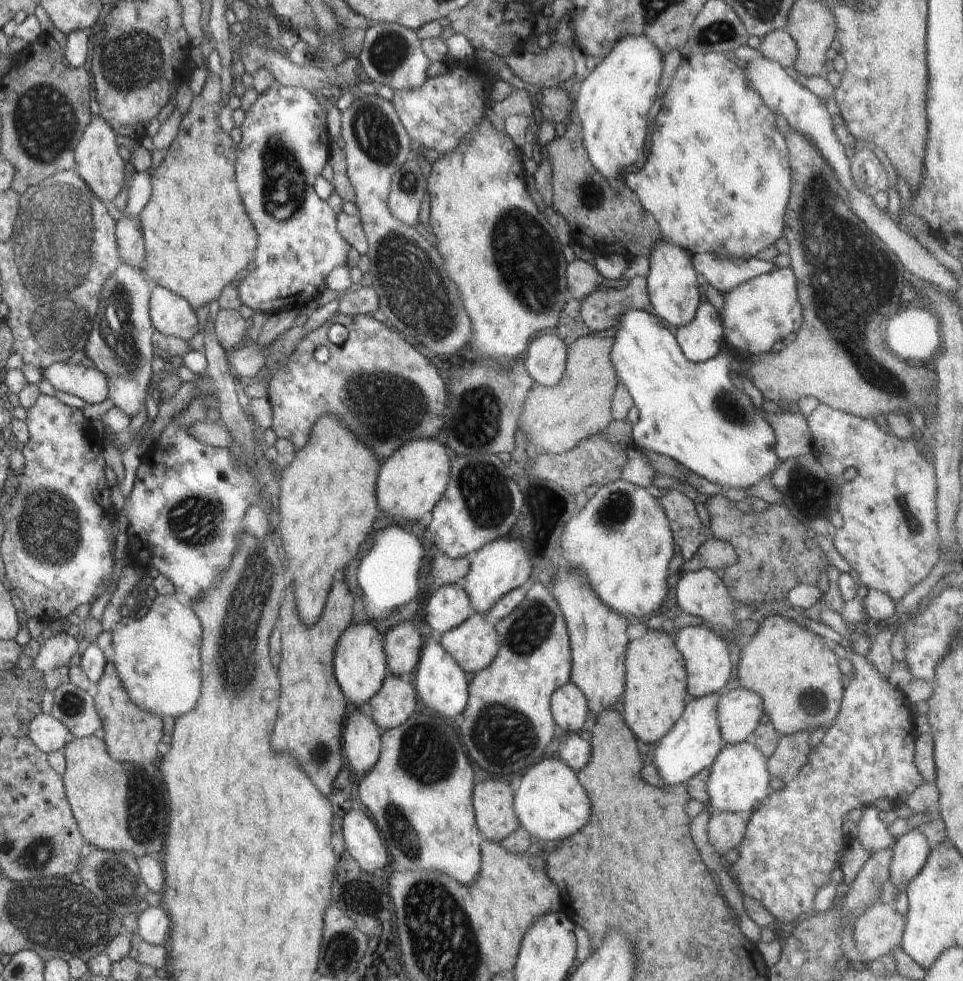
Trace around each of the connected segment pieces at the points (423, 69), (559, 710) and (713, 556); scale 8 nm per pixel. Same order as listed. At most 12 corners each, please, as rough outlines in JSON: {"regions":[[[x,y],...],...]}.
{"regions":[[[368,27],[358,60],[372,83],[420,88],[431,63],[417,31]],[[572,682],[551,696],[554,722],[581,733],[589,713],[584,692]],[[710,536],[683,570],[722,574],[736,562],[730,542]]]}

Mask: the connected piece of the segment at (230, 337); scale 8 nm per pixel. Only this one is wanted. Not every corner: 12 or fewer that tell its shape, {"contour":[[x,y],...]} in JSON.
{"contour":[[220,309],[216,338],[226,352],[248,336],[240,311]]}

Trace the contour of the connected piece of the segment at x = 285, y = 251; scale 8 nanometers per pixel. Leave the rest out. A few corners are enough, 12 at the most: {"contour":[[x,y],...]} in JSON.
{"contour":[[277,80],[239,126],[258,230],[241,302],[266,316],[326,290],[351,246],[315,191],[327,110]]}

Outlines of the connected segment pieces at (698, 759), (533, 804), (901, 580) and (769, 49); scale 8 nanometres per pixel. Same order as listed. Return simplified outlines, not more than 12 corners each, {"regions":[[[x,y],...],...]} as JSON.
{"regions":[[[718,693],[692,698],[655,744],[663,786],[710,769],[724,746]],[[547,756],[520,775],[513,809],[535,843],[591,816],[577,773]],[[819,403],[834,534],[898,604],[943,550],[922,441]],[[786,29],[761,41],[764,58],[792,67],[798,49]]]}

